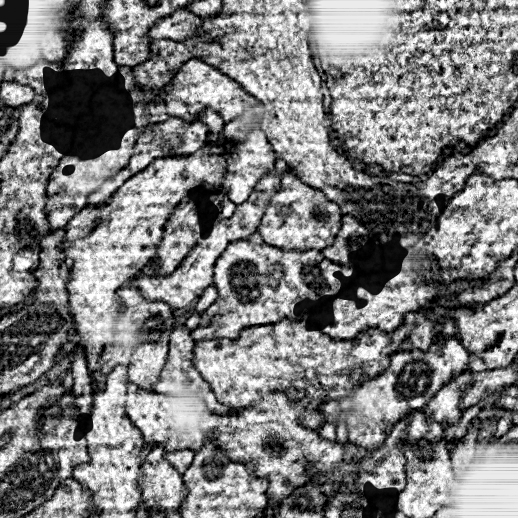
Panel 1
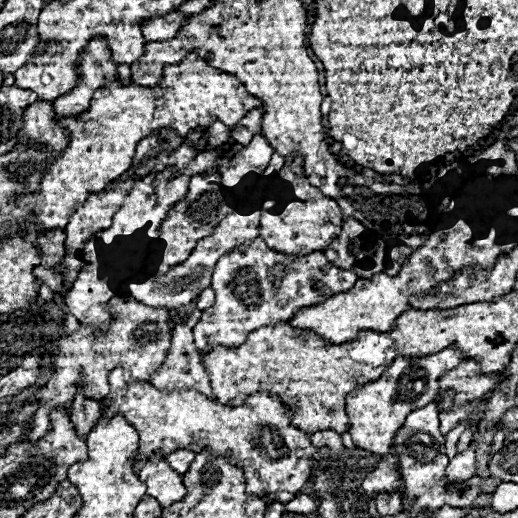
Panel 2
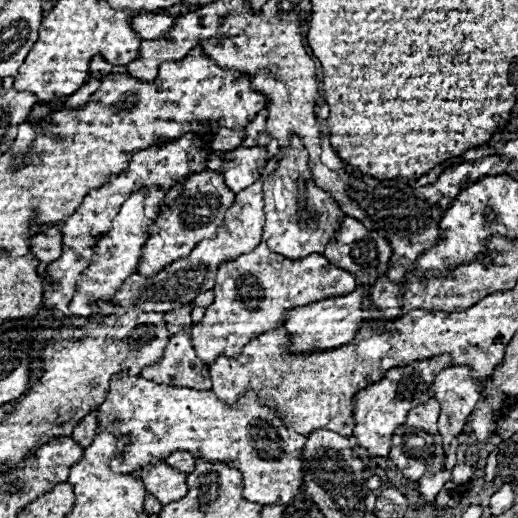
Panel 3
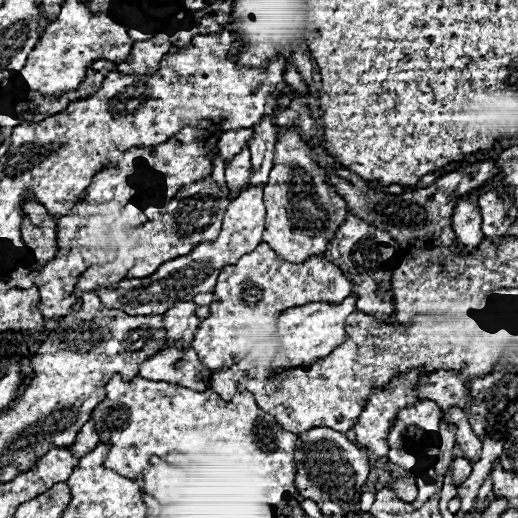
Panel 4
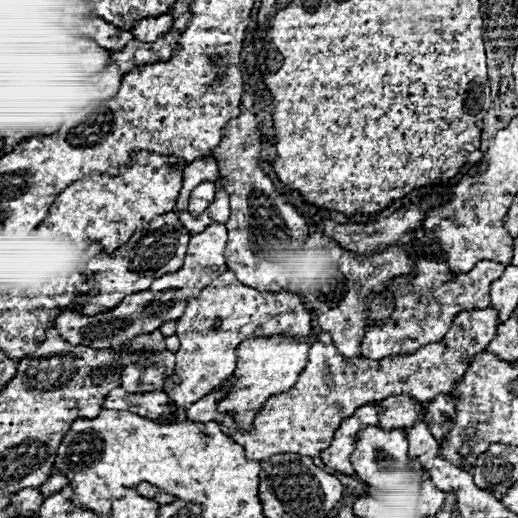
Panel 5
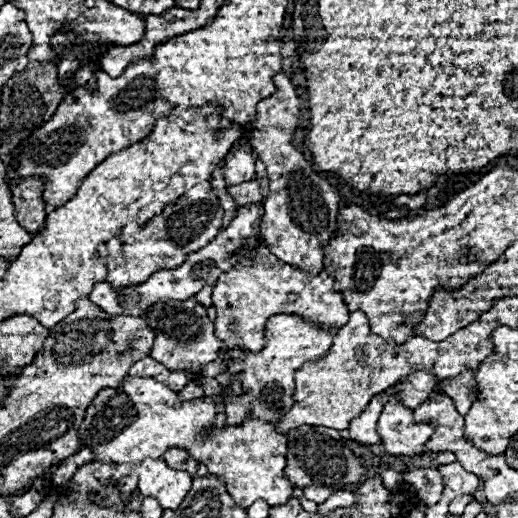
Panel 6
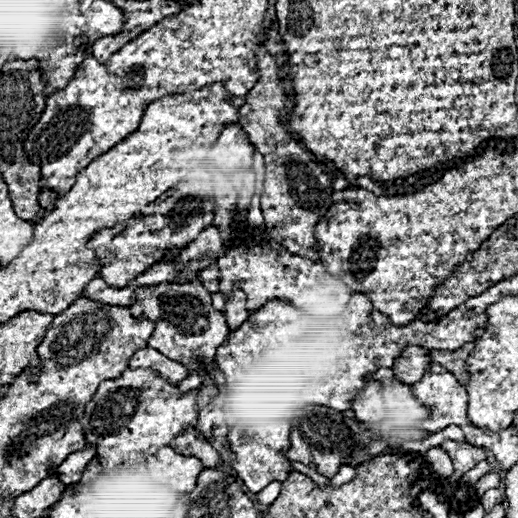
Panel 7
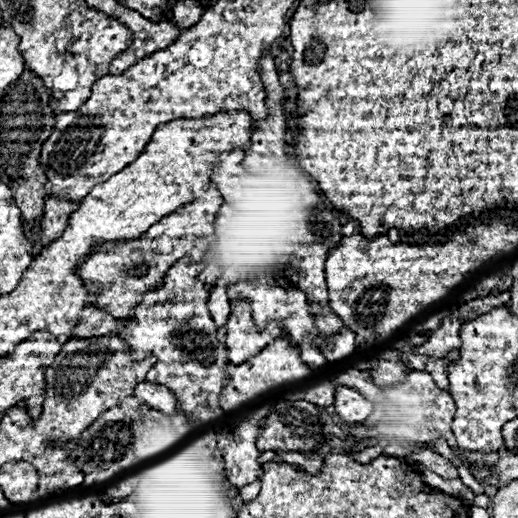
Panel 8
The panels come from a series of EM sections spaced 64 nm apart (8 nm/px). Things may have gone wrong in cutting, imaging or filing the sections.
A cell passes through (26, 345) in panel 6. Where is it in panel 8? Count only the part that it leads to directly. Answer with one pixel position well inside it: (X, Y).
(15, 379)

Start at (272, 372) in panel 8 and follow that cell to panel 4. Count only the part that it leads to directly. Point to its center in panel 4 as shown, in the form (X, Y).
(306, 334)

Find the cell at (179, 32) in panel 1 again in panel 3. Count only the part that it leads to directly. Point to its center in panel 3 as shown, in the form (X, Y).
(150, 27)

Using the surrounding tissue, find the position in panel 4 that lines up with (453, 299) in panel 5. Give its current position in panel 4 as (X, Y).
(488, 278)

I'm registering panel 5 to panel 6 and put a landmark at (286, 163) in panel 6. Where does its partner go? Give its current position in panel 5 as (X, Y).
(248, 190)

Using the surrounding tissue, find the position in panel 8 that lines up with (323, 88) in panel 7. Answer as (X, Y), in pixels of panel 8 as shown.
(338, 123)

